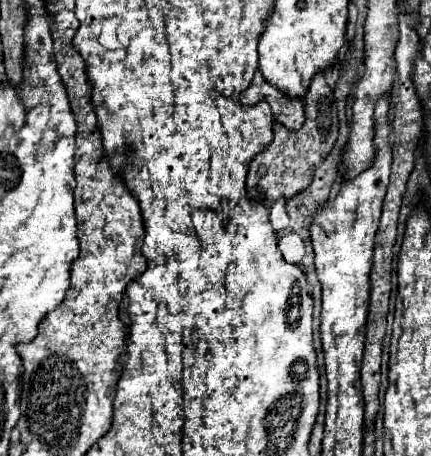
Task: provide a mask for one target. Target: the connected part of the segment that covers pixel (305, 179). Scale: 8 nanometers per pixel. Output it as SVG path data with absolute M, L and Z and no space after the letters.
M319 71L305 93L305 123L299 131L287 131L281 123L273 121L273 141L259 153L249 165L247 175L247 191L249 195L263 195L267 201L275 201L279 197L293 197L303 191L311 181L315 169L325 161L329 151L335 145L339 125L337 125L337 105L331 87L325 83L323 73Z

